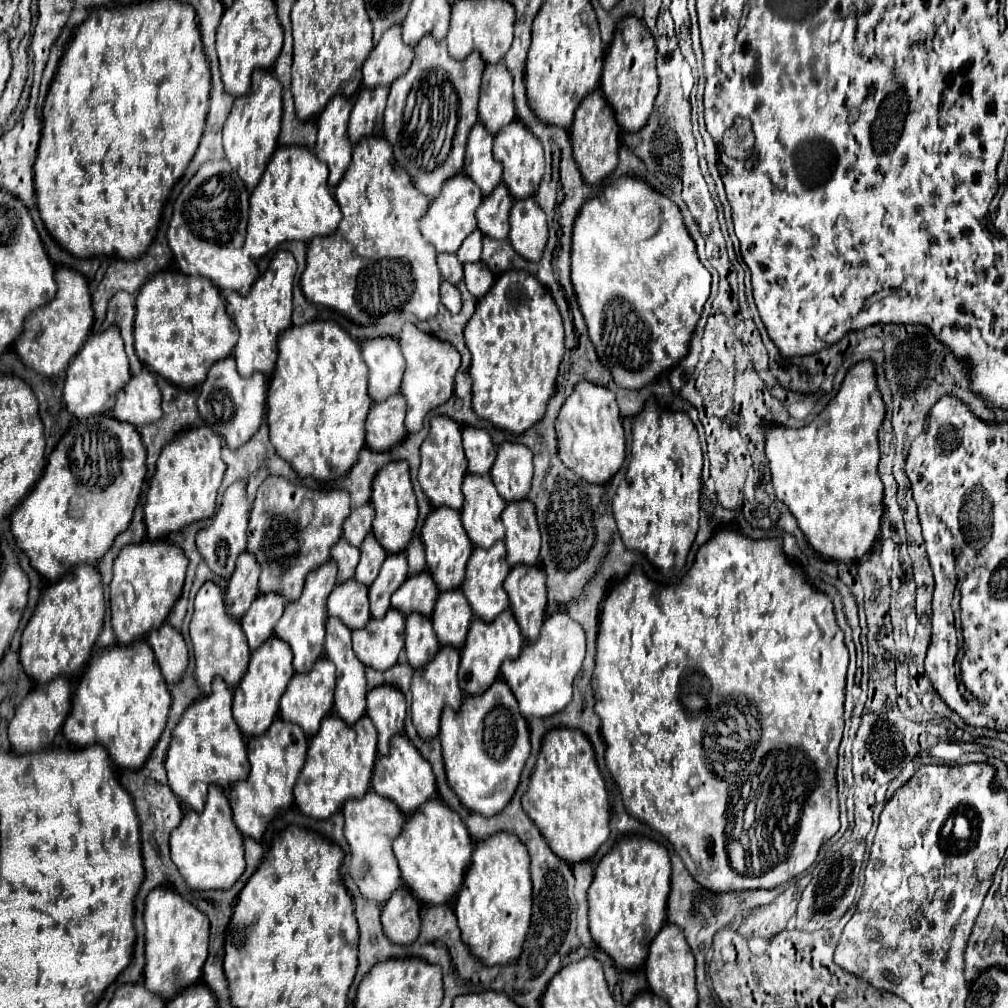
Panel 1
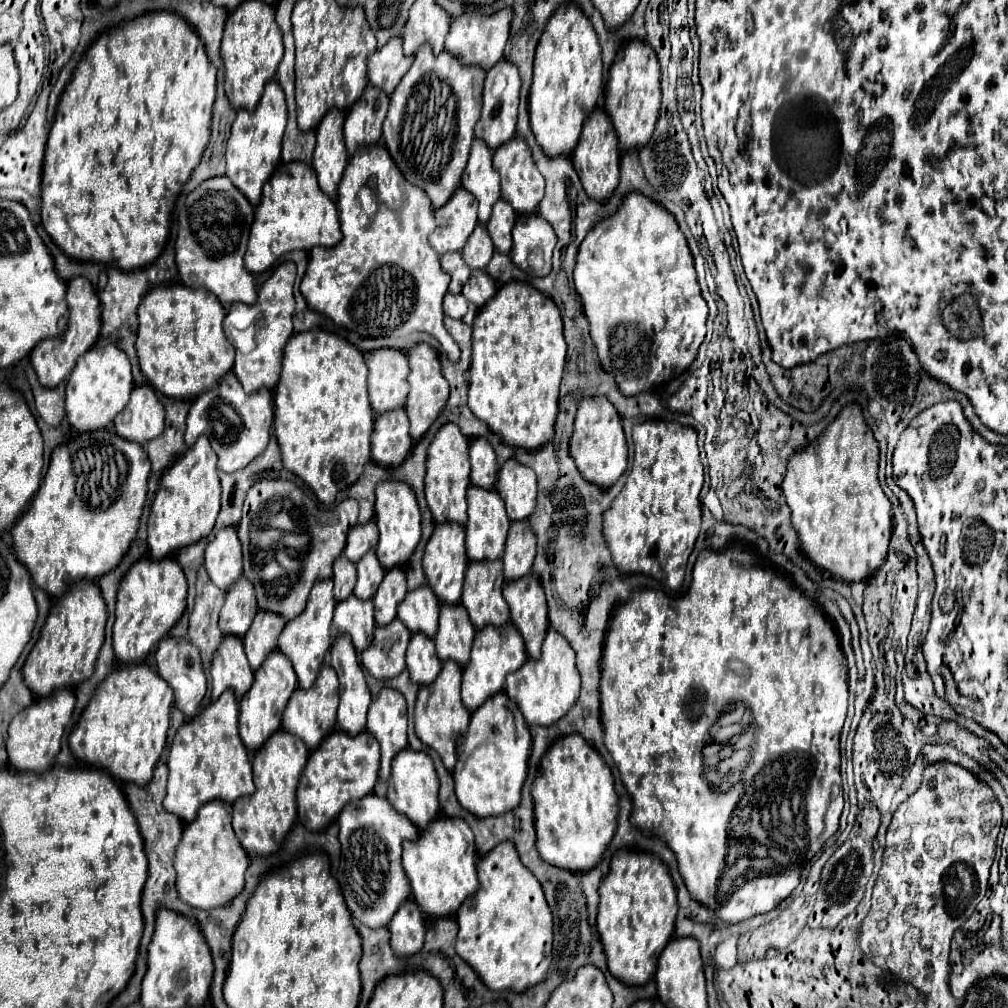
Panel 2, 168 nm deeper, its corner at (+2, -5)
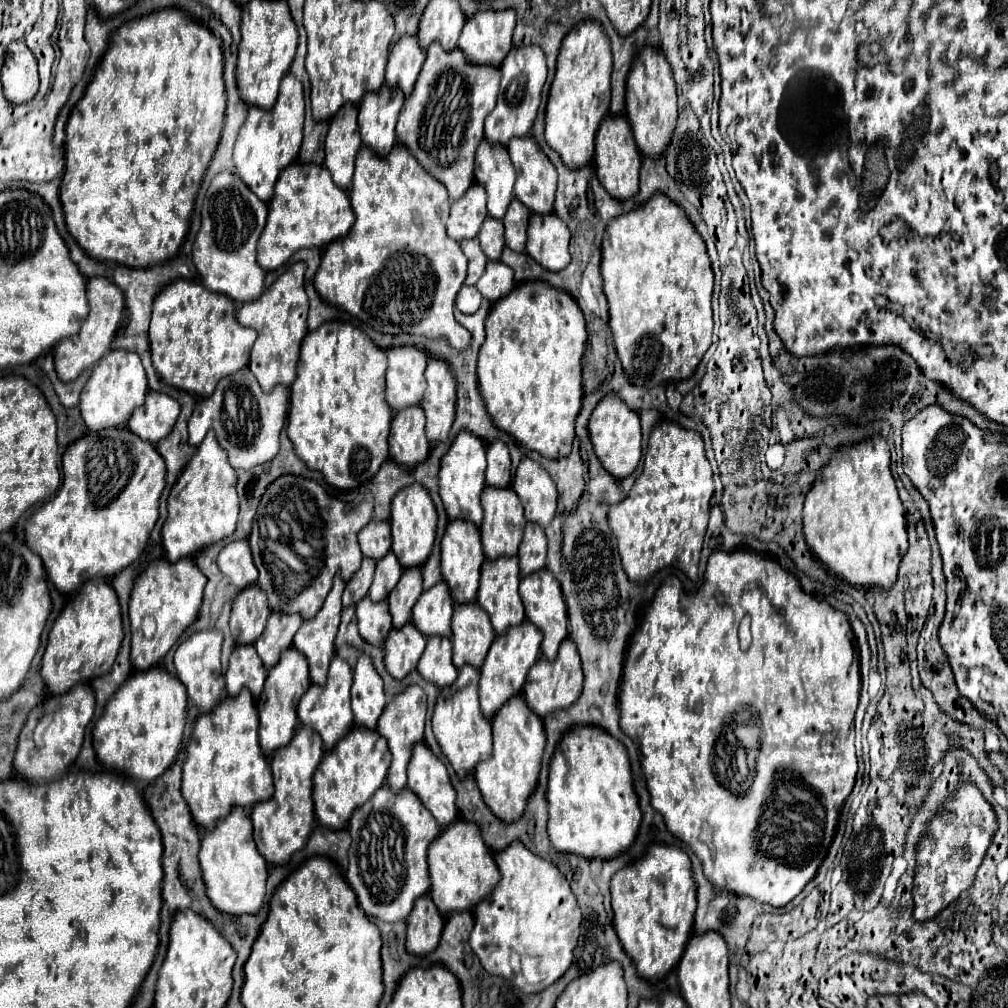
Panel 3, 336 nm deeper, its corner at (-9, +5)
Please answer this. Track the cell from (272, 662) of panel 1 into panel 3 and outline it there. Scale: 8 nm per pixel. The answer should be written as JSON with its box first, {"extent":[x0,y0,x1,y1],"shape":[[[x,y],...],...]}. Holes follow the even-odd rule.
{"extent":[259,647,311,757],"shape":[[[289,647],[287,651],[283,651],[281,661],[269,671],[269,677],[265,681],[265,693],[259,703],[259,719],[261,719],[259,745],[267,757],[271,757],[275,749],[291,741],[297,725],[297,705],[309,687],[311,687],[311,679],[309,679],[307,659],[295,647]]]}

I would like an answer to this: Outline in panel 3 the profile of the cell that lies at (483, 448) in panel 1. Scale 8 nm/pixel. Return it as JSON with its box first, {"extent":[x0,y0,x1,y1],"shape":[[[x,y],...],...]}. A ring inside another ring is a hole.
{"extent":[487,441,511,487],"shape":[[[503,441],[487,447],[487,485],[507,487],[511,483],[511,457]]]}

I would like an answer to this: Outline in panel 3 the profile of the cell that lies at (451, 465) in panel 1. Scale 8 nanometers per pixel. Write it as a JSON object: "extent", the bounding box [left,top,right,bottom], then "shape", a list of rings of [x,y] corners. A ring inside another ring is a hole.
{"extent":[439,431,485,527],"shape":[[[461,431],[447,455],[441,461],[439,471],[439,493],[445,505],[445,511],[451,521],[471,521],[477,527],[483,521],[483,509],[481,509],[481,491],[485,489],[485,441],[479,441],[473,433]]]}

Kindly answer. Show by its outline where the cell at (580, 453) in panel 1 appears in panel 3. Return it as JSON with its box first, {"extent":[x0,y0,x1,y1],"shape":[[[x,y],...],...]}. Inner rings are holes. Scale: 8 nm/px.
{"extent":[589,395,641,479],"shape":[[[607,395],[599,401],[599,405],[593,409],[593,415],[589,419],[589,435],[595,447],[597,457],[601,459],[603,467],[615,477],[625,479],[629,477],[641,459],[641,425],[639,415],[629,409],[627,403],[623,403],[617,395]]]}

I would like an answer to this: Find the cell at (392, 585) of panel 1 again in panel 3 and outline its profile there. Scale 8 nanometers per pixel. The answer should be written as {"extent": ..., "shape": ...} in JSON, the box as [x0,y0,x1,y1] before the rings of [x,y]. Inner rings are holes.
{"extent":[387,569,423,629],"shape":[[[405,569],[393,595],[389,595],[389,599],[387,599],[395,629],[401,629],[405,623],[411,621],[413,605],[417,603],[421,593],[423,593],[421,569]]]}

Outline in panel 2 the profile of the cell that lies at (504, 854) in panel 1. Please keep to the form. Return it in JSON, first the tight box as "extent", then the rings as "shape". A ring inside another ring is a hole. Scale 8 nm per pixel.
{"extent":[458,843,552,991],"shape":[[[512,843],[496,845],[478,861],[478,891],[468,897],[458,909],[458,955],[480,975],[480,979],[494,991],[514,989],[524,991],[540,983],[552,963],[552,913],[544,899],[538,879],[522,865],[520,855]]]}

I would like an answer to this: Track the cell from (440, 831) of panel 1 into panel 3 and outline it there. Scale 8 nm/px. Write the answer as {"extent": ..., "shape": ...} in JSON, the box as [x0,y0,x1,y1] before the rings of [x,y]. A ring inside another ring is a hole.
{"extent":[429,819,499,915],"shape":[[[457,819],[445,827],[429,847],[429,877],[431,899],[443,915],[457,911],[471,911],[495,885],[499,883],[499,869],[495,865],[493,851],[485,845],[481,831],[475,823]]]}

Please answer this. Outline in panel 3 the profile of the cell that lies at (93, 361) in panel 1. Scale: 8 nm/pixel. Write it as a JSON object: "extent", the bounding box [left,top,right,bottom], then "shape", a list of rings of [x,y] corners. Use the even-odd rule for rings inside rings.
{"extent":[79,349,149,431],"shape":[[[125,349],[109,351],[93,367],[93,373],[83,387],[81,403],[79,403],[81,417],[89,431],[101,431],[101,429],[109,429],[109,427],[125,427],[127,421],[131,419],[131,413],[139,405],[143,405],[147,393],[149,393],[147,375],[145,375],[139,355],[133,351],[125,351]]]}

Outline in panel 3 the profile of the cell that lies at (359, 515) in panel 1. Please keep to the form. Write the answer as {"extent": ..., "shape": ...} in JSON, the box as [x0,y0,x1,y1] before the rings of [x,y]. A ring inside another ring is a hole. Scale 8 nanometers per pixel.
{"extent":[359,521,391,561],"shape":[[[371,521],[359,531],[359,547],[365,557],[373,561],[383,559],[391,551],[391,527],[389,521]]]}

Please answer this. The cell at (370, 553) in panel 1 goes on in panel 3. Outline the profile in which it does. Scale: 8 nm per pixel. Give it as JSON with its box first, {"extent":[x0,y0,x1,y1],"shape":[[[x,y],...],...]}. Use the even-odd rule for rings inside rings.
{"extent":[369,553,403,601],"shape":[[[387,553],[375,569],[375,577],[373,577],[373,585],[369,589],[369,599],[371,601],[383,601],[387,599],[387,593],[391,593],[391,589],[399,583],[399,577],[403,573],[403,567],[399,565],[395,553]]]}

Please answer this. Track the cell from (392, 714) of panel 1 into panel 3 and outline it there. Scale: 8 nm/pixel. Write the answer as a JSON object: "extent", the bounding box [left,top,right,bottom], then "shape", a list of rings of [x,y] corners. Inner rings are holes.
{"extent":[377,685,427,793],"shape":[[[419,685],[407,687],[403,693],[395,695],[387,703],[385,711],[379,717],[377,731],[383,733],[389,749],[391,749],[391,765],[389,765],[389,773],[387,773],[387,785],[393,793],[399,793],[399,789],[403,789],[407,785],[407,763],[413,755],[413,745],[423,741],[425,717],[427,717],[427,697]]]}

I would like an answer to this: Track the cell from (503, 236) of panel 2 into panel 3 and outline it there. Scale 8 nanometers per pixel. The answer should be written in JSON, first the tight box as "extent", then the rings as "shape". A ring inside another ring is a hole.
{"extent":[503,199,531,251],"shape":[[[517,199],[511,201],[503,223],[505,223],[505,245],[513,251],[525,251],[527,243],[527,223],[531,211]]]}

